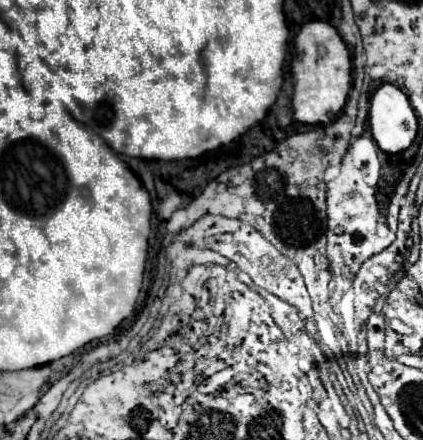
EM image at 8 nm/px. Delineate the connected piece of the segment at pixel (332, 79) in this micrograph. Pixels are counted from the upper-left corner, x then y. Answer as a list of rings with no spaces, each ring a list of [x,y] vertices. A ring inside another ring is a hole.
[[[308,22],[294,40],[290,72],[294,78],[292,110],[294,120],[302,124],[330,124],[346,104],[350,90],[350,54],[336,28],[328,22]]]

